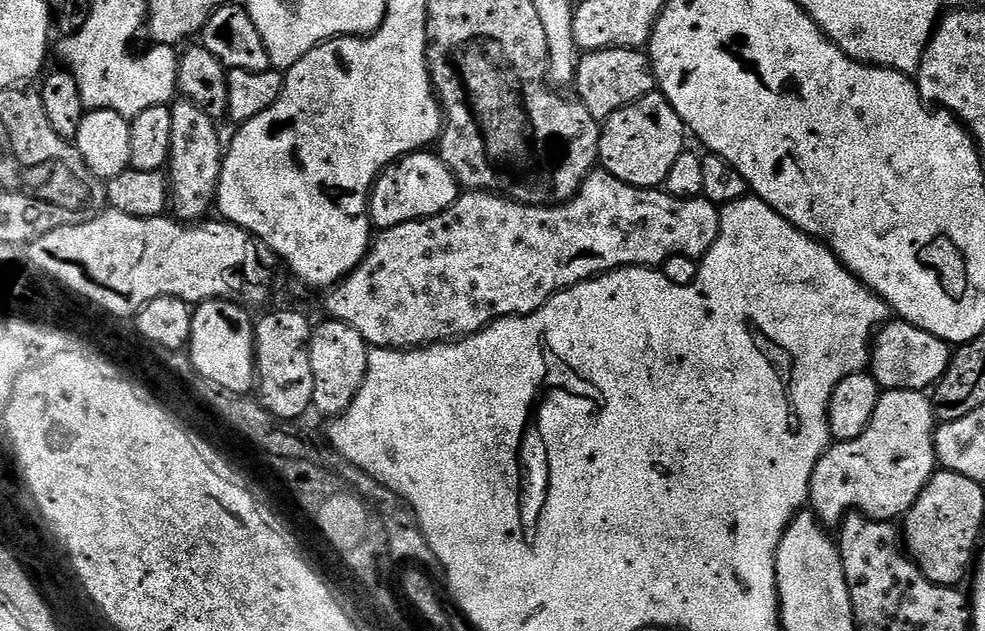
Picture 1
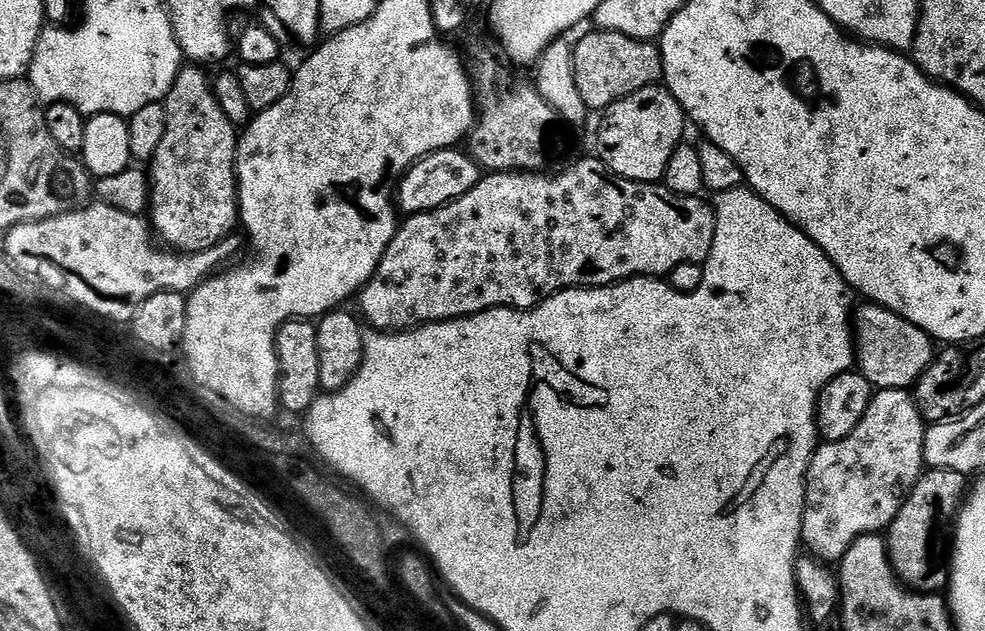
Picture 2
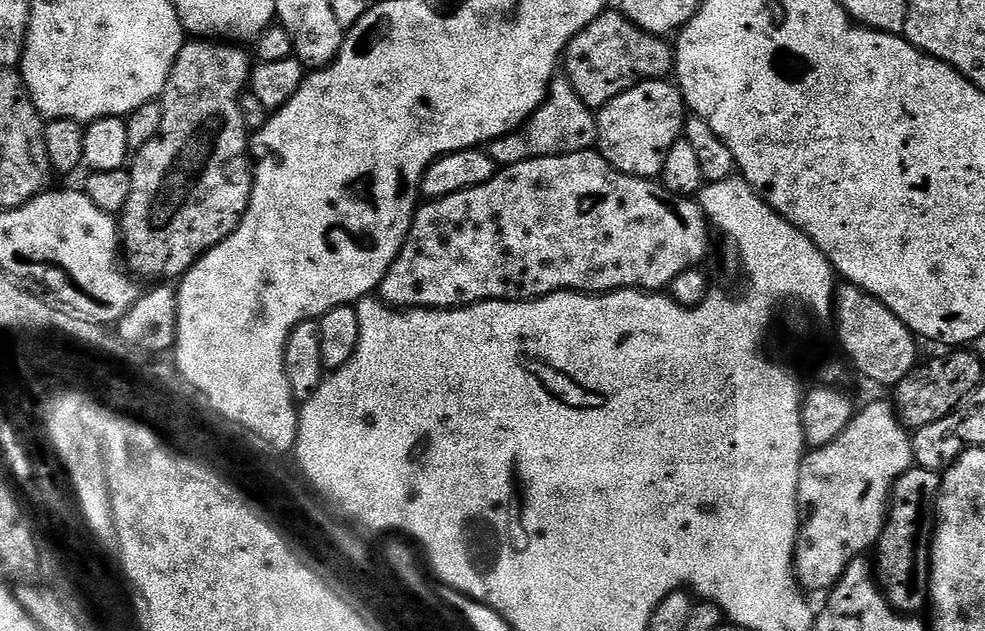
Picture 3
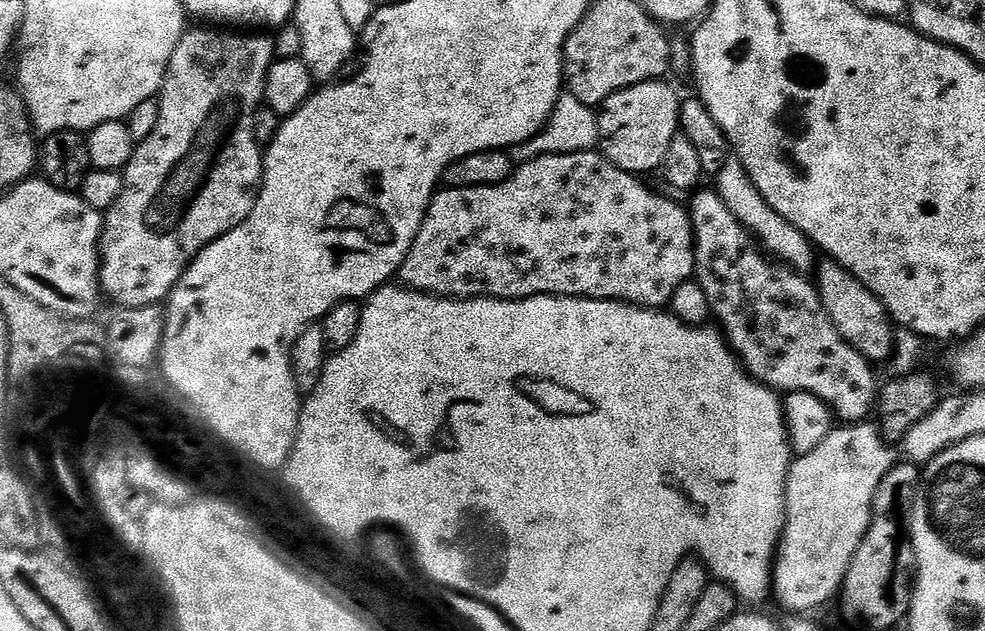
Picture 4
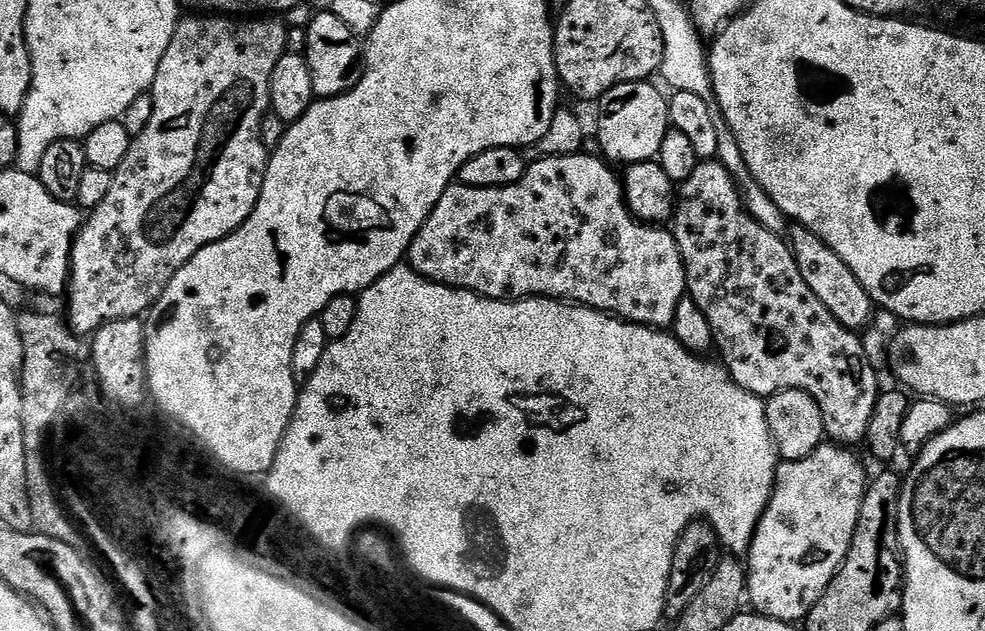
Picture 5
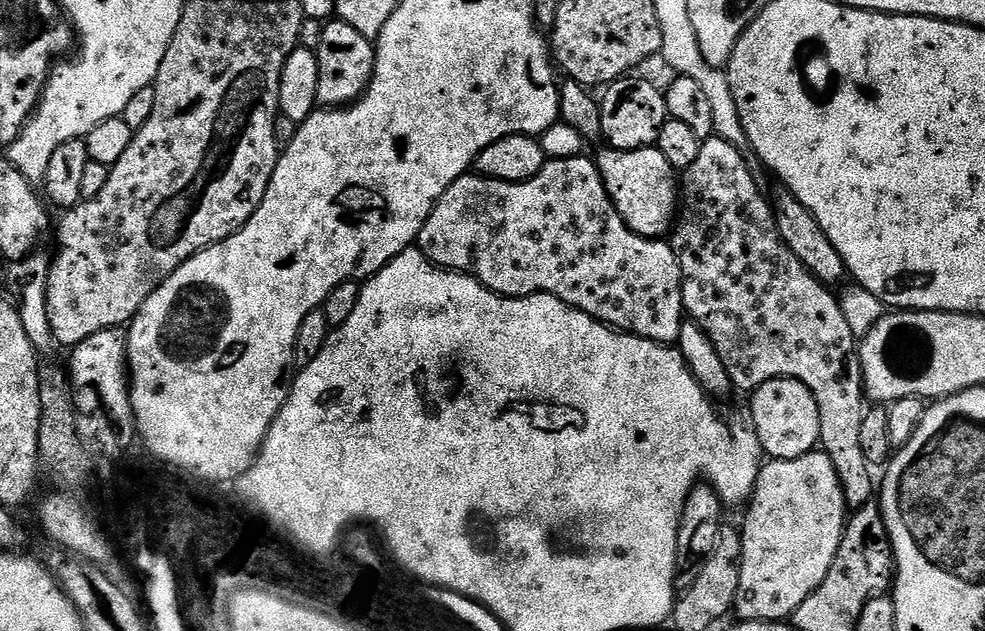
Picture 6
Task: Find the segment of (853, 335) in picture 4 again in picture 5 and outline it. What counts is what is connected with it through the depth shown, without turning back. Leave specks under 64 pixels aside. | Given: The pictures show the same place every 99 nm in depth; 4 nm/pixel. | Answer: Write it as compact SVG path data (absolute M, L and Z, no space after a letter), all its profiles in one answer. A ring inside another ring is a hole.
M793 223L787 229L786 243L792 249L794 262L798 262L798 270L806 286L814 290L822 306L826 306L826 310L830 310L830 314L834 314L834 318L838 318L838 322L851 332L859 333L867 328L874 315L872 295L864 289L862 282L858 282L858 278L854 278L854 270L850 270L850 266L846 266L846 262L842 262L842 258L838 258L838 254L818 238L818 234L806 230L801 224Z

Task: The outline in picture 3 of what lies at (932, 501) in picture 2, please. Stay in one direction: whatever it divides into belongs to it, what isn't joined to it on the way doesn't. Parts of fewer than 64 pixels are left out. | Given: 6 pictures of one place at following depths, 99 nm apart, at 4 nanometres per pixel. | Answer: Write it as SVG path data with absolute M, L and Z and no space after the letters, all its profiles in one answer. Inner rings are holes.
M914 466L909 472L902 474L892 487L892 498L888 502L888 521L884 523L880 540L874 549L874 571L884 596L892 604L895 612L920 614L929 603L931 546L934 535L934 528L930 523L930 494L940 491L940 477L940 472Z

